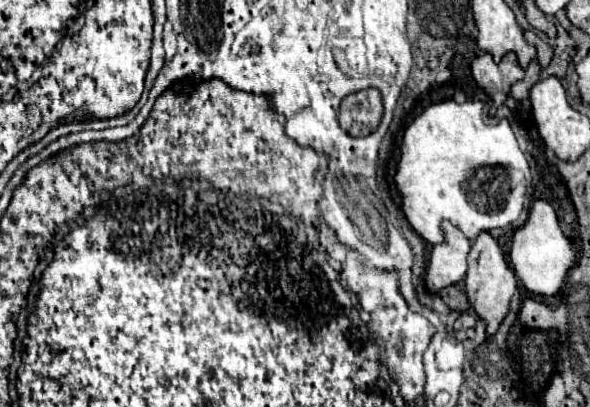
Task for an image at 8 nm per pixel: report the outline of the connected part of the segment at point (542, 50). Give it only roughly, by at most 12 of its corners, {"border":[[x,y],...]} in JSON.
{"border":[[533,32],[525,40],[537,48],[541,68],[549,66],[553,50]]}

